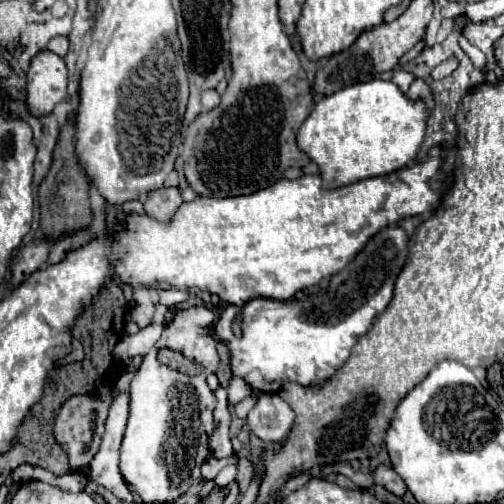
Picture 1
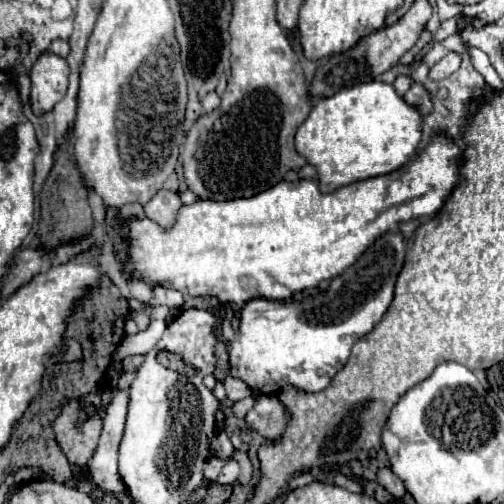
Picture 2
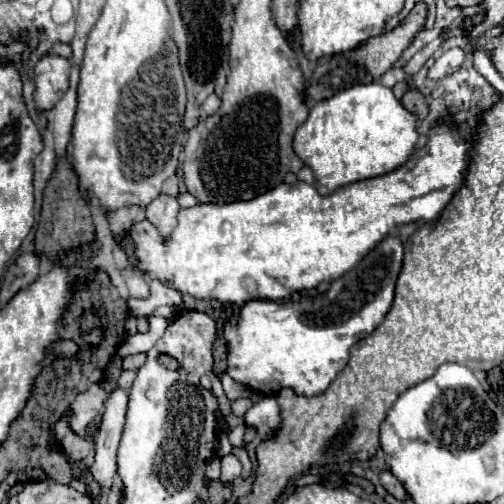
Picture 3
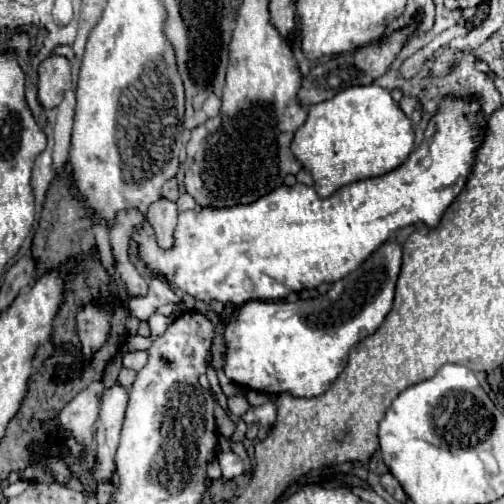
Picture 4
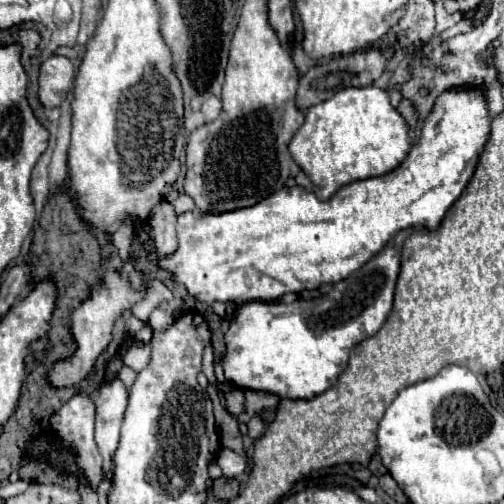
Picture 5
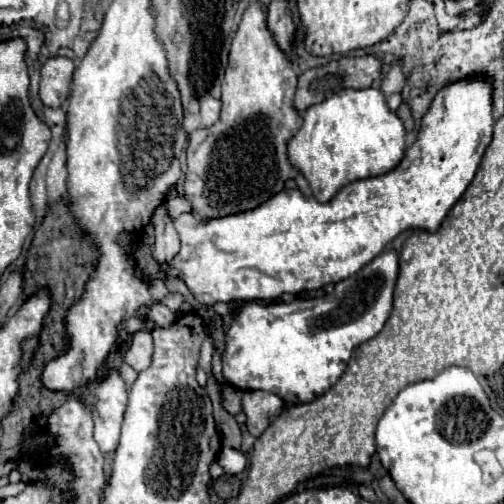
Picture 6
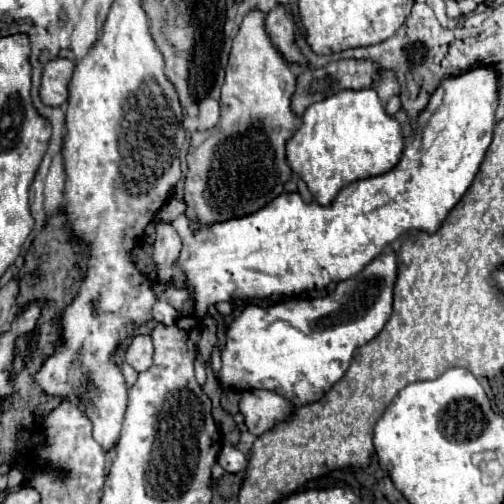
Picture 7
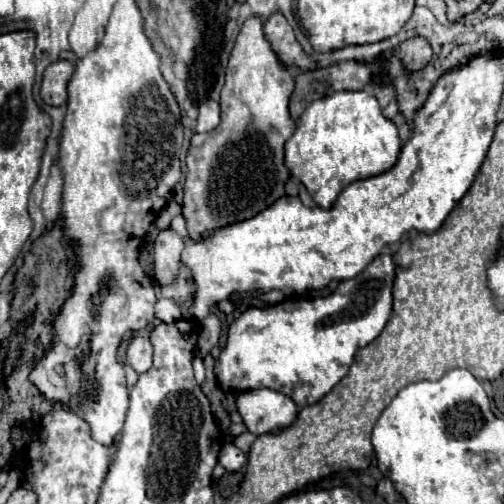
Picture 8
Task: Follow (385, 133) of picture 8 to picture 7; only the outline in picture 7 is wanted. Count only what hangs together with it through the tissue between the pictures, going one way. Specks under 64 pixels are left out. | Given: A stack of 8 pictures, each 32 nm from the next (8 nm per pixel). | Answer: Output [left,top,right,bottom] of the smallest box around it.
[286,90,404,204]

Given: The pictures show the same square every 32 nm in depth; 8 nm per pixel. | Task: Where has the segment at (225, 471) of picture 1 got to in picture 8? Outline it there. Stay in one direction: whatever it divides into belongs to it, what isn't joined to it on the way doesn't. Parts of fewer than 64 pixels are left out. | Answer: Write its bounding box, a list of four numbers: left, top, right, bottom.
[218,444,246,472]

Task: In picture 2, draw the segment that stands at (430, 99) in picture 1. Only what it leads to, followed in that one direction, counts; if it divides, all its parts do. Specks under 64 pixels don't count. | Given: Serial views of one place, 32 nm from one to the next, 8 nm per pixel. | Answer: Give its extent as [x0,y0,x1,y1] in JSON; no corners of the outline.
[404,82,432,116]

